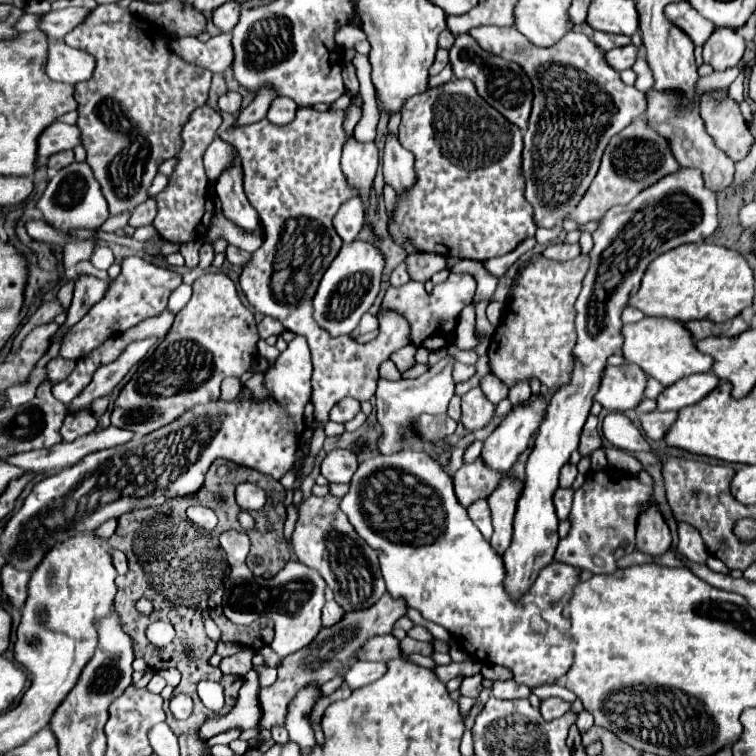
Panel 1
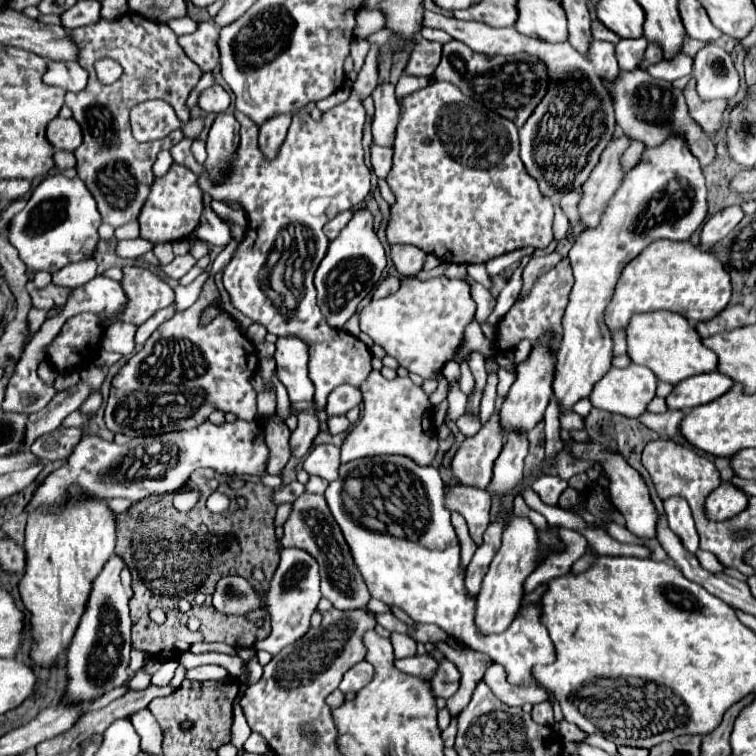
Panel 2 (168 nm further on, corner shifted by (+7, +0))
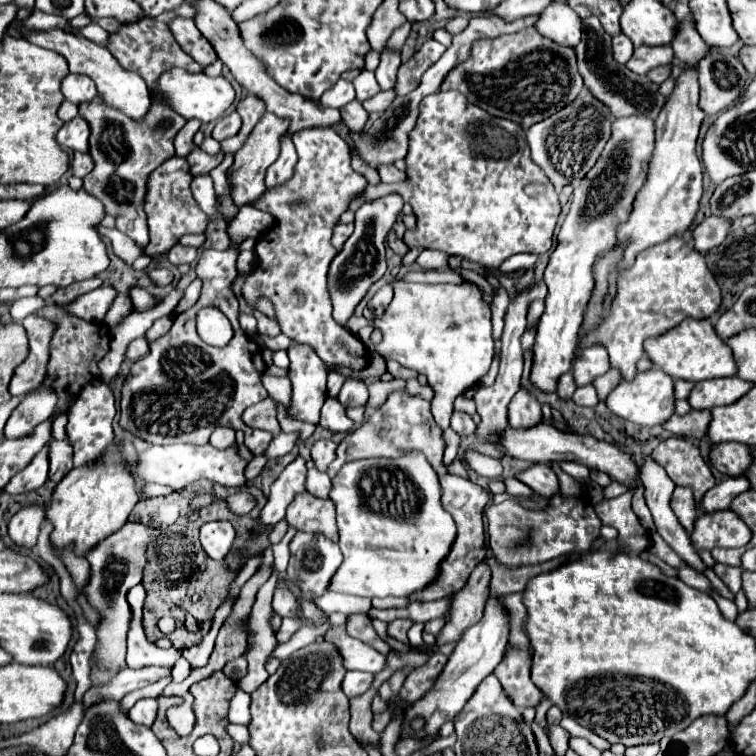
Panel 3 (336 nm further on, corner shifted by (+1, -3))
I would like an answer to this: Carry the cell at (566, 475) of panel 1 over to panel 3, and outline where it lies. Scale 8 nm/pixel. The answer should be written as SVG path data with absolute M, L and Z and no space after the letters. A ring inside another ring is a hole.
M569 371L567 375L563 375L563 377L559 379L559 387L557 387L557 395L559 395L559 399L563 399L563 401L569 401L575 389L577 389L577 387L575 387L575 381L573 381L573 375L571 375L571 371Z

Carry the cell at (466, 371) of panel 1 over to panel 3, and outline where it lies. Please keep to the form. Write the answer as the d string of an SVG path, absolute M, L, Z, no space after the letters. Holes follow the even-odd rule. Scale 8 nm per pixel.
M453 411L451 427L453 427L459 435L463 435L463 437L467 437L467 435L471 435L471 433L475 431L475 423L473 423L471 415L465 413L465 411Z

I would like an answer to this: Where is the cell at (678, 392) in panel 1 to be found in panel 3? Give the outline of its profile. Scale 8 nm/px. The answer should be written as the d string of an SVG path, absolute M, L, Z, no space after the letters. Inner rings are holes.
M723 377L723 379L707 379L695 383L691 395L687 397L691 409L713 409L719 405L731 405L741 399L753 383L747 383L739 377Z

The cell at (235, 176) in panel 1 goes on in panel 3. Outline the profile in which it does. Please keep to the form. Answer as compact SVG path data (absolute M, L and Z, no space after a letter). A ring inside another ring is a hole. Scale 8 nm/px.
M231 113L231 115L227 115L227 117L223 117L223 119L217 121L217 125L215 125L215 129L213 129L211 135L213 135L213 139L223 141L227 137L237 135L239 129L241 129L241 117L237 113Z

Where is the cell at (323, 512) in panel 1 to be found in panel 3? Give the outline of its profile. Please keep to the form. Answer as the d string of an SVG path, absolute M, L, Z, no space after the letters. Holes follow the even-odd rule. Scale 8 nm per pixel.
M301 493L287 507L287 521L291 527L303 533L323 535L329 541L337 543L337 523L335 523L335 505L331 499L319 499L311 493Z

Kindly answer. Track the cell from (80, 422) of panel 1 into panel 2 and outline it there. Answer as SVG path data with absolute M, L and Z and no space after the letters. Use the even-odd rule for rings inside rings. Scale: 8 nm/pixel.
M57 428L51 434L43 434L41 438L37 438L35 444L31 446L31 452L39 460L55 462L55 460L69 458L71 450L79 440L81 440L79 428Z

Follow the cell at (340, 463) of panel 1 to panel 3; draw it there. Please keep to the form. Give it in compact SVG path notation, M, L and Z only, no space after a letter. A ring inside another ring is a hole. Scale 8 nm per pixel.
M319 439L315 441L315 445L311 447L311 459L315 461L315 467L323 473L327 473L329 463L335 459L335 449L337 445L331 439Z

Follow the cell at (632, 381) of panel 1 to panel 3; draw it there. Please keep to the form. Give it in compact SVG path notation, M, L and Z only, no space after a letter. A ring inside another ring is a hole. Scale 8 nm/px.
M651 367L649 371L643 371L643 373L637 373L637 377L633 377L631 381L621 381L605 399L607 407L631 421L631 423L637 423L637 425L645 425L645 427L653 427L653 425L661 425L665 419L669 419L673 415L673 403L675 403L675 397L673 397L673 379L663 373L659 367Z

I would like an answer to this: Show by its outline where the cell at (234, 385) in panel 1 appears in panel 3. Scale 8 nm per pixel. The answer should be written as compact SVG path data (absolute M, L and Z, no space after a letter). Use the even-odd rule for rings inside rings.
M217 427L211 435L211 443L219 449L227 449L227 447L233 447L237 441L235 441L235 429L231 427Z

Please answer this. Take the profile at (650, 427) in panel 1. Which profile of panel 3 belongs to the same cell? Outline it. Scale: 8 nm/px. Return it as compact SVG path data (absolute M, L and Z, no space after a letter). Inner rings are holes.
M689 411L687 415L671 415L663 423L663 429L679 437L705 439L709 419L711 419L711 411Z

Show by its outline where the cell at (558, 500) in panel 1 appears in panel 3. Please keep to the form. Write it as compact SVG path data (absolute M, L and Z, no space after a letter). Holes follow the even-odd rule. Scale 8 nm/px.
M533 465L531 469L523 471L517 475L517 479L521 479L525 485L529 485L535 493L539 493L541 497L553 497L555 493L559 493L559 481L555 471L549 465Z

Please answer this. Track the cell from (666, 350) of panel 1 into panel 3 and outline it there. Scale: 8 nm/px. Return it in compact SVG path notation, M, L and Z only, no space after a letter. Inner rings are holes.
M687 317L685 321L681 321L679 327L673 327L659 337L645 339L643 347L645 347L645 353L651 359L651 363L655 367L663 369L673 379L685 379L685 381L697 383L697 381L703 381L703 379L735 375L737 367L735 367L735 361L731 357L731 349L713 331L715 329L713 329L709 319L697 321L697 319Z

